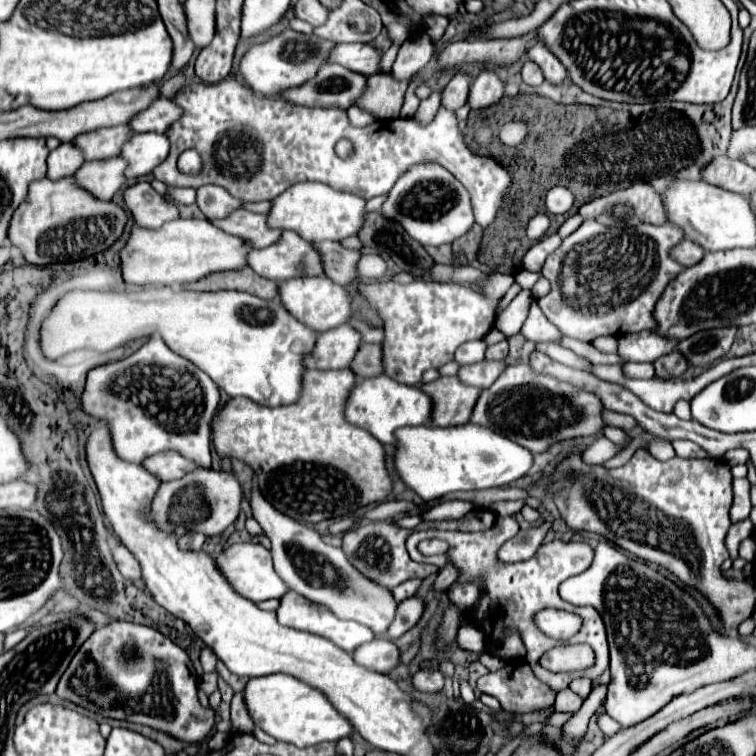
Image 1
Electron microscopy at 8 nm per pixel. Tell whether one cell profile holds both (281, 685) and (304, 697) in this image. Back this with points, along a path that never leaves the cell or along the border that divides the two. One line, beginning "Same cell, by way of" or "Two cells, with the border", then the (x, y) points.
Same cell, by way of (296, 705)

